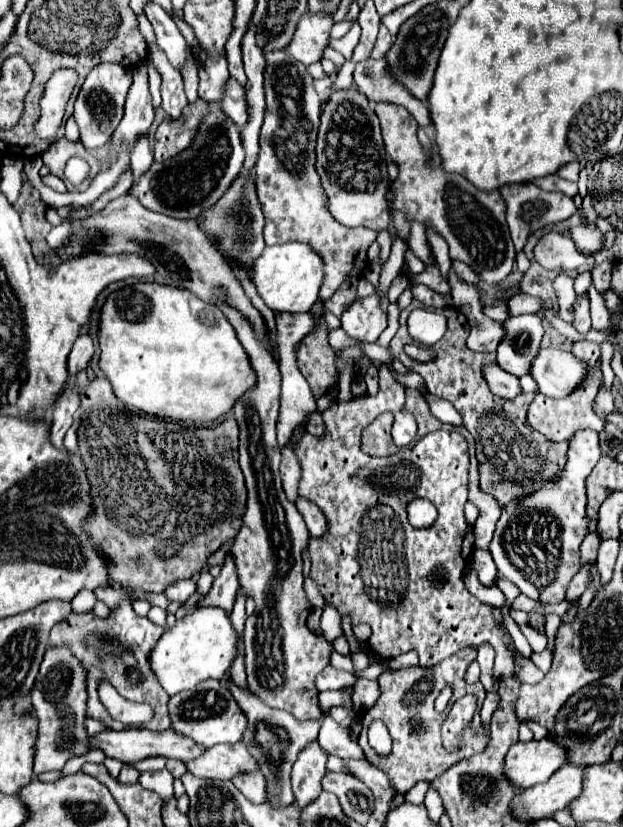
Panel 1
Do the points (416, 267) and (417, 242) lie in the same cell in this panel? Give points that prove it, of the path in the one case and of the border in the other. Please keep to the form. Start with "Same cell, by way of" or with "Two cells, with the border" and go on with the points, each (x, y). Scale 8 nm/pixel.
Two cells, with the border (408, 248), (411, 249), (413, 251), (413, 254), (415, 254), (415, 256), (417, 256), (419, 259), (421, 259), (426, 265)

